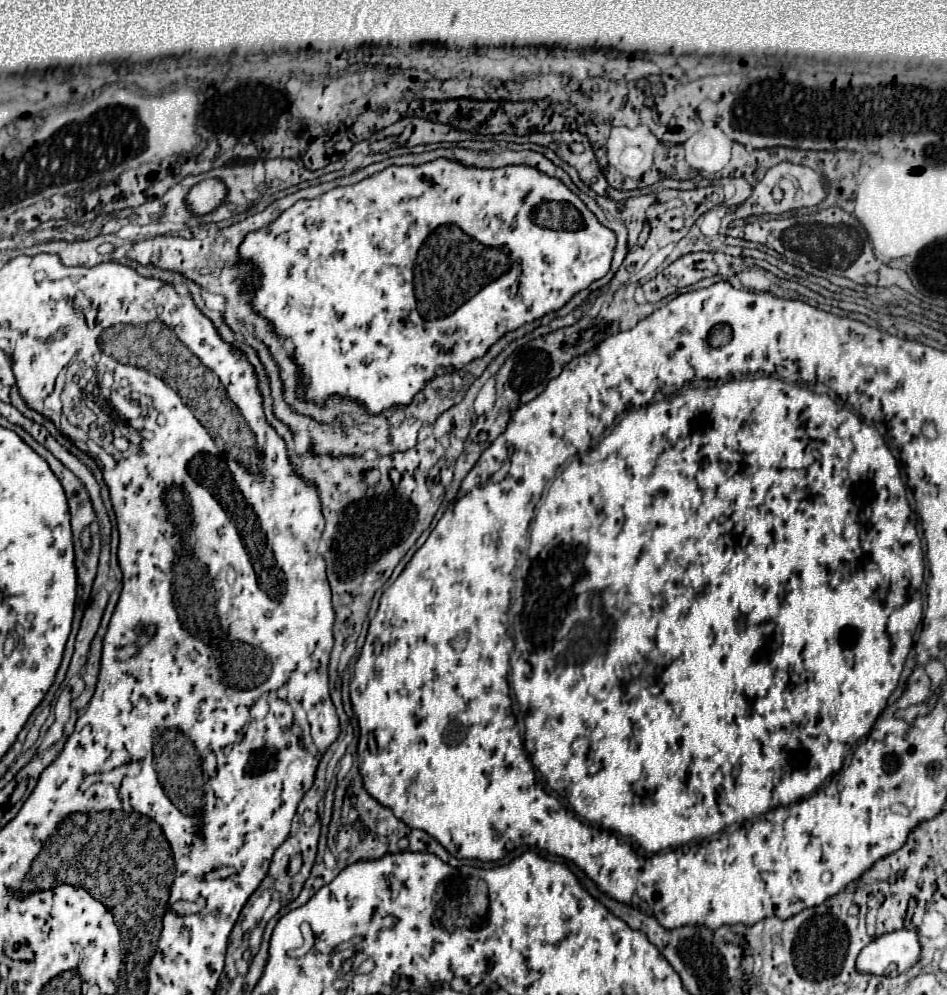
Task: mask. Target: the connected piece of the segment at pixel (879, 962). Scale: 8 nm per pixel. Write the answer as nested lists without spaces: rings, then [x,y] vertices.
[[[912,929],[892,931],[872,939],[858,955],[856,969],[870,975],[898,975],[918,961],[920,943]]]

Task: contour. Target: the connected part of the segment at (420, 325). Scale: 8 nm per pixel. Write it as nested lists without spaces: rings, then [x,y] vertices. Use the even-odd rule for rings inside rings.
[[[436,159],[424,165],[392,165],[384,171],[366,177],[354,185],[336,187],[316,199],[304,199],[286,209],[276,221],[268,225],[268,229],[252,231],[244,237],[238,247],[240,263],[250,263],[258,273],[258,279],[250,291],[252,309],[264,317],[278,337],[290,339],[294,343],[294,363],[298,365],[298,397],[306,401],[314,401],[322,407],[332,395],[340,395],[342,399],[356,401],[364,405],[370,415],[378,415],[390,407],[406,405],[414,399],[422,387],[438,375],[438,367],[444,371],[456,371],[466,367],[470,361],[480,359],[488,353],[488,349],[506,333],[530,323],[534,319],[544,317],[546,313],[554,313],[562,309],[576,293],[586,289],[590,283],[602,279],[610,271],[612,255],[616,247],[616,233],[604,227],[596,215],[576,197],[560,179],[550,177],[530,165],[506,165],[498,169],[478,169],[462,165],[452,159]],[[456,227],[460,227],[470,241],[456,241]],[[416,283],[424,283],[424,311],[418,311],[416,303]]]

